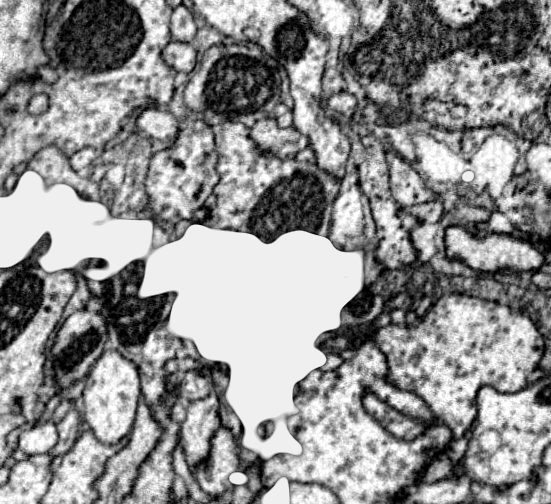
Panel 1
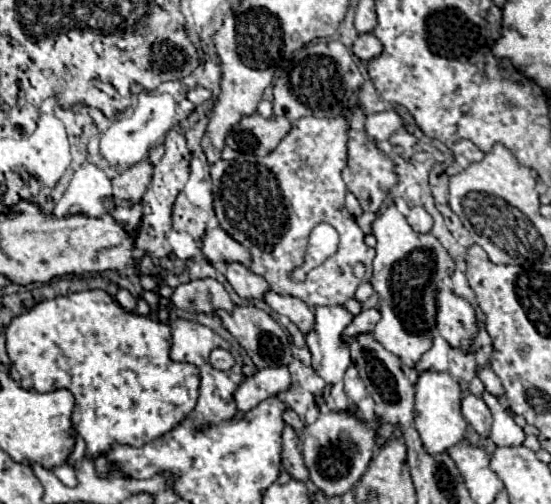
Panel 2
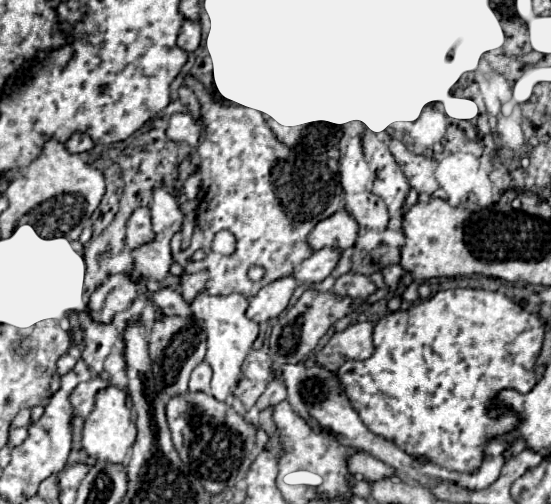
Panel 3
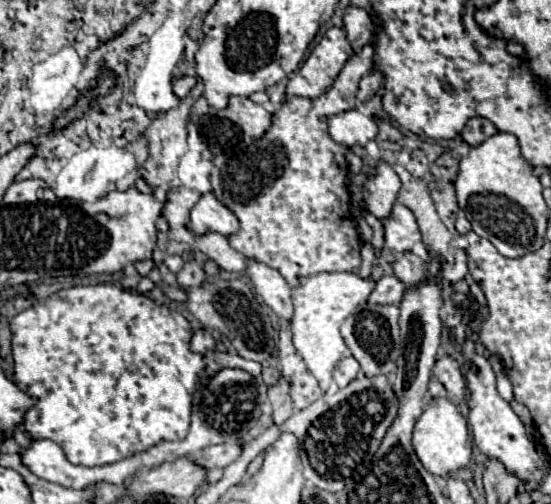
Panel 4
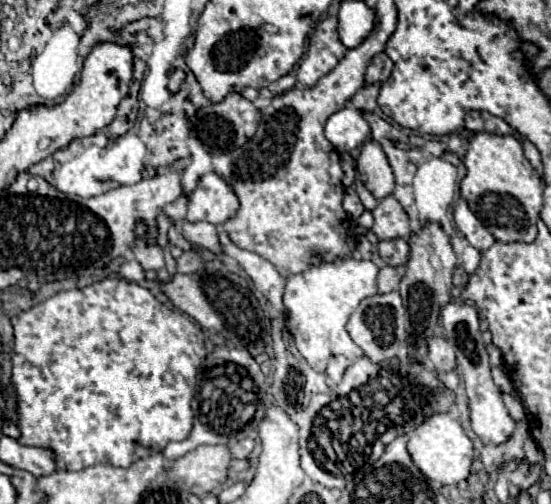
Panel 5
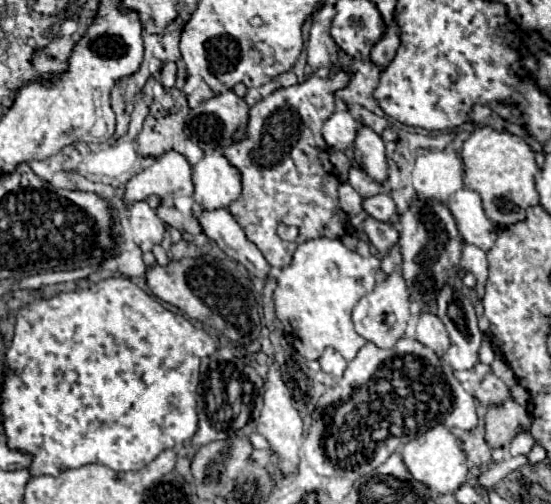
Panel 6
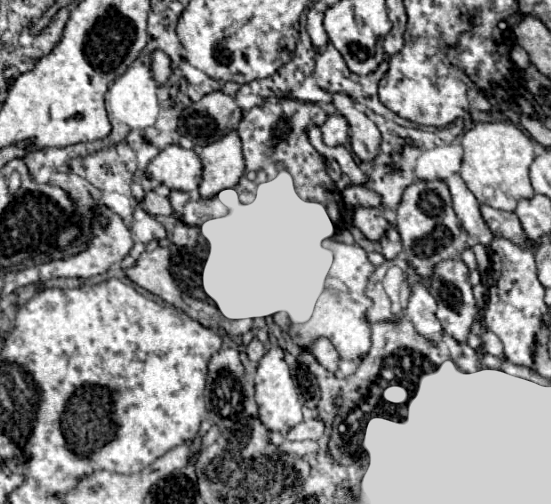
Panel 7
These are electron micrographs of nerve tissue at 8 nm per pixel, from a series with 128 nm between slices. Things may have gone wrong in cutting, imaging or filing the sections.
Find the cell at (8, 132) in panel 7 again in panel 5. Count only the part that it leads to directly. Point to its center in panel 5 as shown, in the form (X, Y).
(105, 82)

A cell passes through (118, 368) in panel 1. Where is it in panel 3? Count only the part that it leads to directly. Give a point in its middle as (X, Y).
(108, 432)

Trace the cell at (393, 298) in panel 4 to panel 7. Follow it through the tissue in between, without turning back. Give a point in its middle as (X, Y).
(392, 245)

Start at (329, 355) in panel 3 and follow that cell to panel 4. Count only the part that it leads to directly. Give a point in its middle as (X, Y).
(202, 342)

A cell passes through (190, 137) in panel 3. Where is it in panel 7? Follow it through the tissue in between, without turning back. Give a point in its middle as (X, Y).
(336, 131)

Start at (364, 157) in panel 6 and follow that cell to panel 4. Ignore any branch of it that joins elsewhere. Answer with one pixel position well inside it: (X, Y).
(381, 192)

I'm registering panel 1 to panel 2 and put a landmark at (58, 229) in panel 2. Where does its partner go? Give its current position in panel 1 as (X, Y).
(492, 229)

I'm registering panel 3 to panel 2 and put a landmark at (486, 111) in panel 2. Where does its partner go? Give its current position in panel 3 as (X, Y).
(64, 111)

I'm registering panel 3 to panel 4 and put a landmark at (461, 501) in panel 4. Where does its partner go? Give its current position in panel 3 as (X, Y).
(89, 501)

